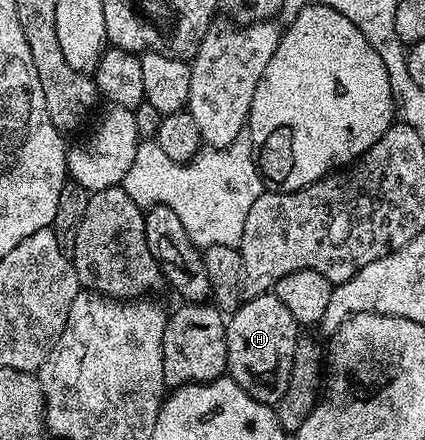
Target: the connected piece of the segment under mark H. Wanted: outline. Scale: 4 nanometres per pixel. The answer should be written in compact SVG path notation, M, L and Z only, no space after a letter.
M276 293L245 298L241 307L228 315L225 335L228 377L255 400L265 406L276 407L277 402L283 400L283 392L287 392L287 380L291 380L291 360L295 360L295 344L299 337L299 323L295 316L287 312L283 300L279 300Z

